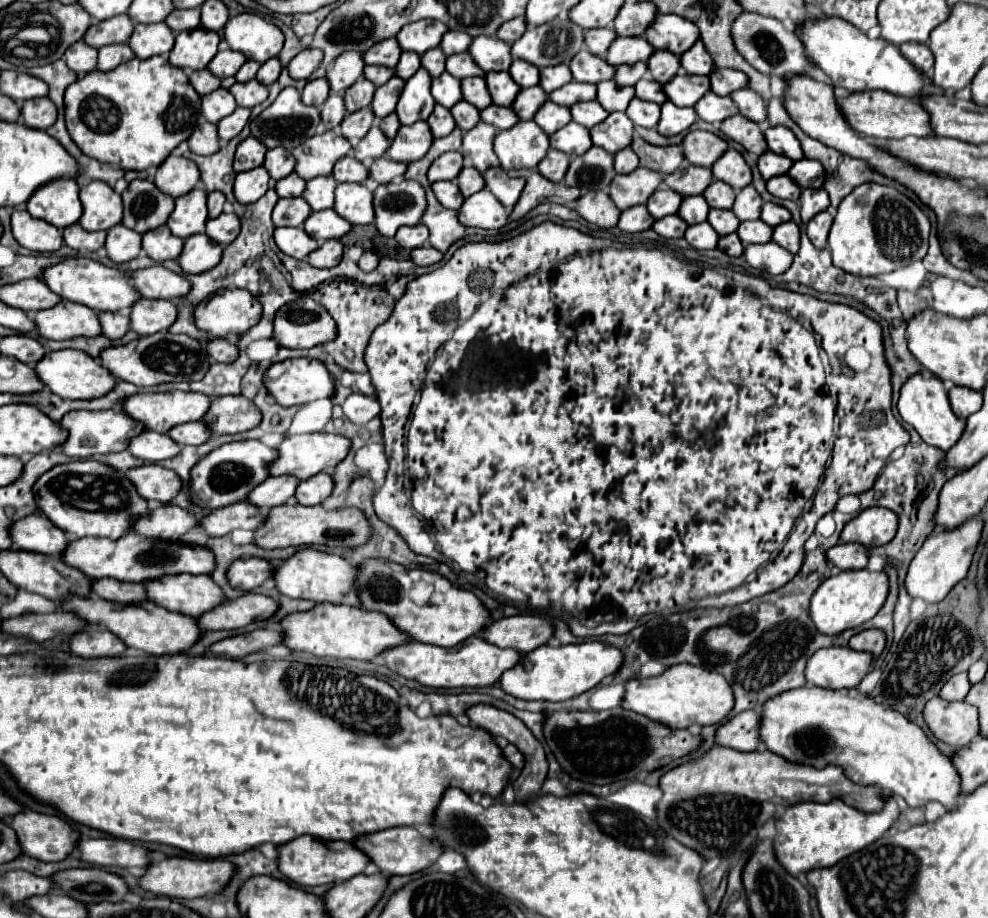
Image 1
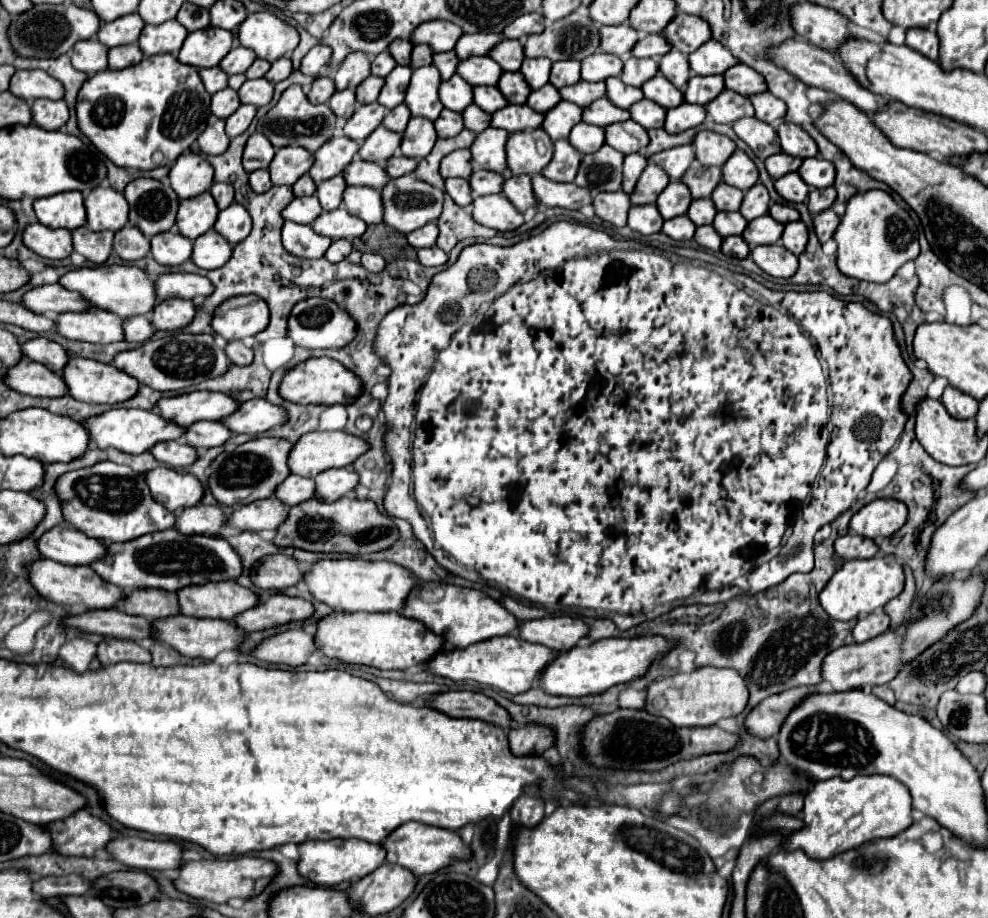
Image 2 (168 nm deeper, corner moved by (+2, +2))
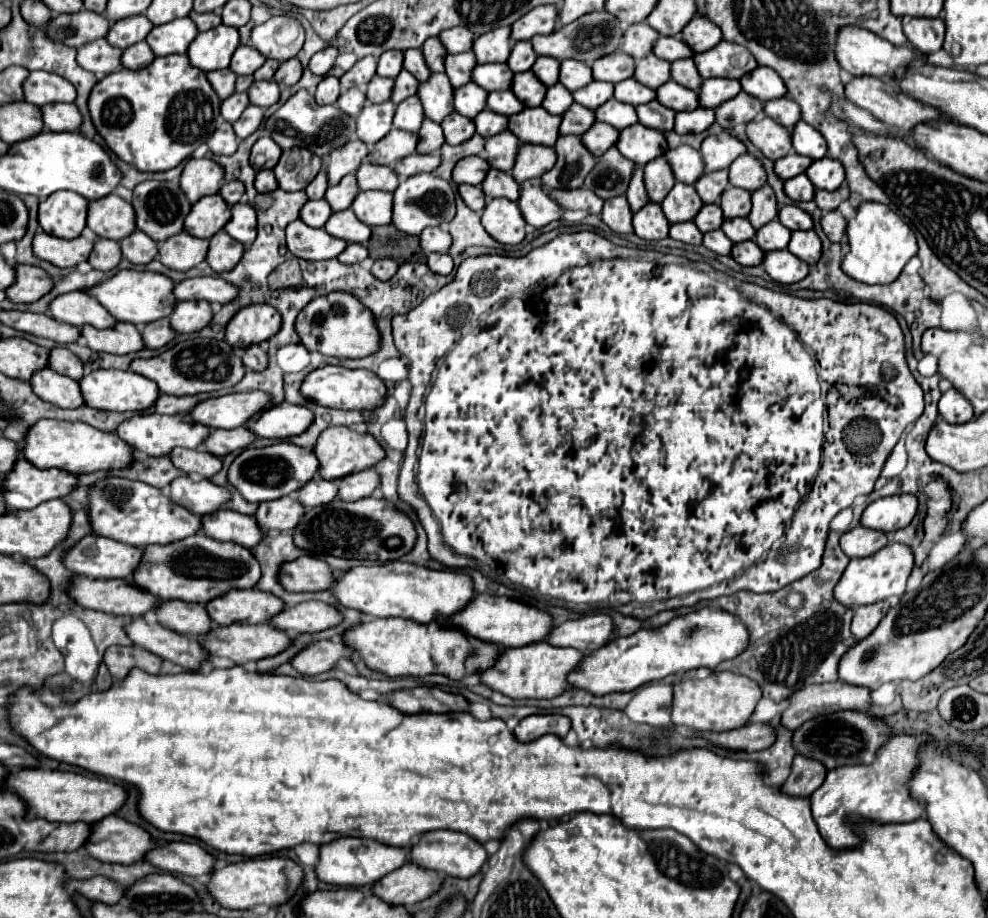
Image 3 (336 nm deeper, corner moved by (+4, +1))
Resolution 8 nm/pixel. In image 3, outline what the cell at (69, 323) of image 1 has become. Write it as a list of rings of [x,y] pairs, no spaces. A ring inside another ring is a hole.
[[[119,321],[113,329],[95,329],[91,325],[83,327],[83,337],[87,345],[97,353],[113,353],[113,355],[127,355],[145,349],[145,341],[141,331],[133,323]]]

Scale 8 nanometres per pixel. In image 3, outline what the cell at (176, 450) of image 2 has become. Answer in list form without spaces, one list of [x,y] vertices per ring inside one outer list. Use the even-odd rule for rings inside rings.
[[[173,449],[173,453],[169,457],[171,457],[171,461],[177,469],[181,469],[185,473],[199,473],[205,479],[211,479],[223,467],[219,457],[215,457],[215,455],[211,455],[209,451],[203,451],[203,449],[195,449],[195,451]]]

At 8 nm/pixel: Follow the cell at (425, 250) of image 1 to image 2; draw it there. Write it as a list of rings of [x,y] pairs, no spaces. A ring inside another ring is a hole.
[[[437,246],[421,248],[421,250],[417,250],[417,256],[419,256],[419,262],[423,266],[441,266],[447,262],[447,254]]]

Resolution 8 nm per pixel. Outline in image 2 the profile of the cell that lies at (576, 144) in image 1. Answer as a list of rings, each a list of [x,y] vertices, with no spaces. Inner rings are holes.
[[[575,124],[569,138],[571,146],[575,146],[581,154],[591,154],[591,152],[597,152],[599,146],[605,144],[605,138],[603,138],[603,128],[599,126],[591,126],[591,124]]]

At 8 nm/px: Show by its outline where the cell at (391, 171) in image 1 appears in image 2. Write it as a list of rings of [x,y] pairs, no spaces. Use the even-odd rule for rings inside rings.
[[[391,156],[387,160],[387,176],[389,178],[399,178],[399,176],[405,176],[409,172],[413,172],[417,166],[417,160],[413,158],[405,158],[405,156]]]

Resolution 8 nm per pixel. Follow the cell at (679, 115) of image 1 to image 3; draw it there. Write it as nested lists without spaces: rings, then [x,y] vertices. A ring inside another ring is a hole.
[[[695,109],[695,111],[681,111],[675,117],[675,131],[679,135],[687,133],[703,133],[715,123],[715,111],[713,109]]]

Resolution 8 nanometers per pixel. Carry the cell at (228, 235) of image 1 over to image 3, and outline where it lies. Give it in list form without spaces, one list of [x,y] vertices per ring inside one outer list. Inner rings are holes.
[[[237,203],[231,209],[233,209],[233,217],[231,217],[229,225],[225,227],[225,231],[233,239],[237,239],[237,241],[241,241],[245,245],[253,243],[255,237],[257,237],[257,215],[255,215],[255,209],[249,203]]]

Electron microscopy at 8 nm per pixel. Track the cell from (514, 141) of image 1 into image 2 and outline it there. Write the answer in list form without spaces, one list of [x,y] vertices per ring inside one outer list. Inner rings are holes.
[[[527,128],[523,132],[509,134],[505,148],[507,166],[513,170],[513,174],[537,174],[553,156],[553,142],[543,128]]]

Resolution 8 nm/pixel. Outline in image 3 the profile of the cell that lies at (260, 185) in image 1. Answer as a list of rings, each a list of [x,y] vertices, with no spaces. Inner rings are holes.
[[[263,169],[257,173],[257,179],[255,179],[255,187],[259,193],[271,193],[275,191],[279,185],[277,185],[277,179],[275,179],[275,173],[271,169]]]

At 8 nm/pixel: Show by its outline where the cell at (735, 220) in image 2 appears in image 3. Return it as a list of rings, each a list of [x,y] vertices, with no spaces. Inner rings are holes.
[[[725,219],[725,225],[721,227],[723,233],[733,241],[733,243],[741,243],[741,241],[749,241],[755,237],[757,229],[753,229],[753,225],[749,223],[749,219]]]

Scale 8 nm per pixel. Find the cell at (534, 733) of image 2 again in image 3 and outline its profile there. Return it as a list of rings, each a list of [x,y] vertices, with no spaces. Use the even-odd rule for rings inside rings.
[[[529,715],[515,727],[515,737],[523,743],[529,743],[545,733],[555,733],[565,737],[571,729],[571,721],[565,715]]]

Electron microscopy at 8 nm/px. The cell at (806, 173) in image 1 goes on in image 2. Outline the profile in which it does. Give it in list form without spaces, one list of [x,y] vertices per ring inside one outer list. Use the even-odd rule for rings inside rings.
[[[815,156],[815,158],[805,158],[801,168],[797,170],[799,176],[803,178],[805,184],[813,188],[825,188],[831,186],[835,180],[835,168],[831,162]]]

